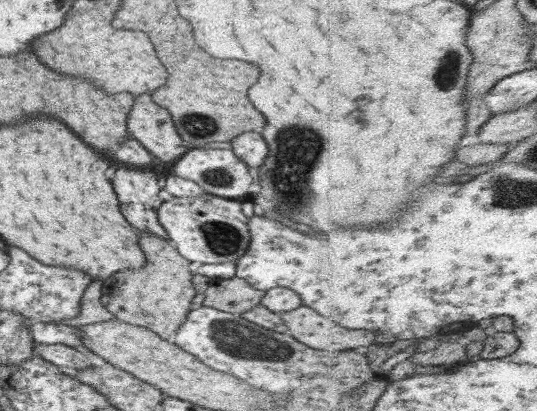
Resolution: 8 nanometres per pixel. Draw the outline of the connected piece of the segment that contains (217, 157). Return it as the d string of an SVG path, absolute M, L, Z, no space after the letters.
M188 149L175 162L173 174L190 181L194 180L194 183L197 183L204 193L210 193L218 197L236 199L237 197L242 197L242 195L250 195L248 187L252 183L252 176L250 176L248 165L230 149Z

